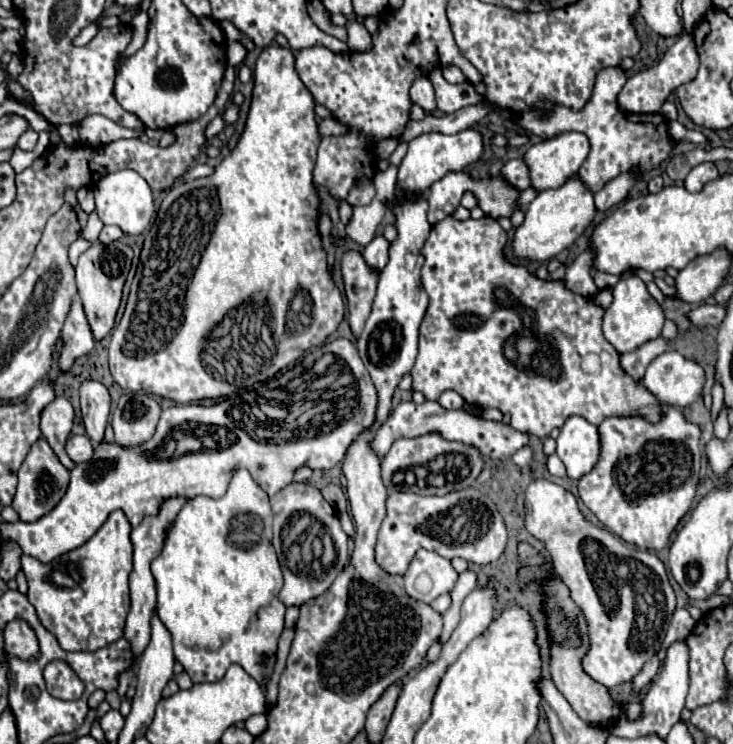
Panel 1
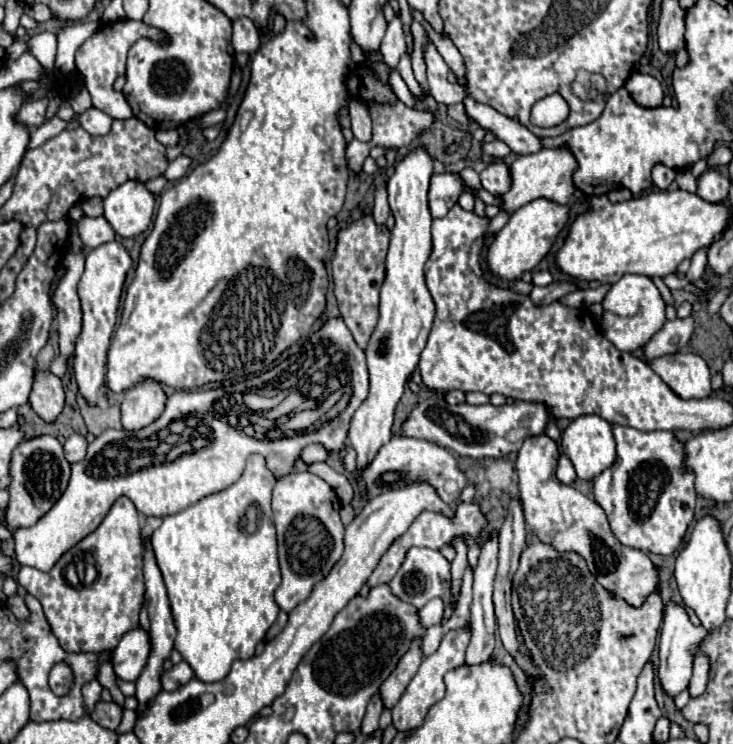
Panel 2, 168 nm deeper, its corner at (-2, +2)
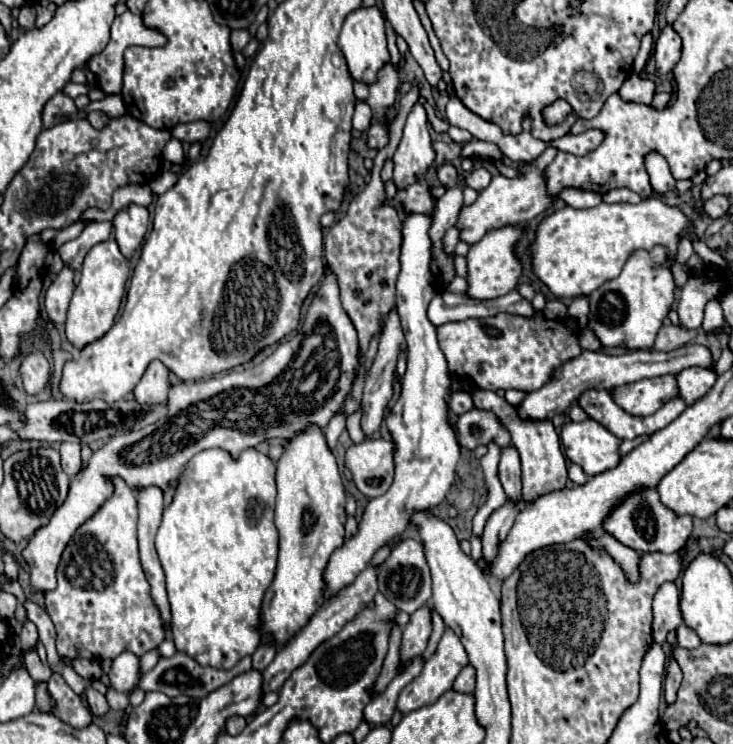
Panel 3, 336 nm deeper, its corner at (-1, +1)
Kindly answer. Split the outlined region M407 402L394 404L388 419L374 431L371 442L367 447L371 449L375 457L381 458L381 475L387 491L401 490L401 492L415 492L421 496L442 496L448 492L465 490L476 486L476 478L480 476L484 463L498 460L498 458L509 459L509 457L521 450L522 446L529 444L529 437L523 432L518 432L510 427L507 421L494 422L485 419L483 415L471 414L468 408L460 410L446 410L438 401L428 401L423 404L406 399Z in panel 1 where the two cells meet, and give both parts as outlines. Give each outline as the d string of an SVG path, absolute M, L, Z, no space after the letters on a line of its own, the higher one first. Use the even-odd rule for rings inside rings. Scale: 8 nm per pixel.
M409 399L406 400L407 402L400 402L398 406L396 404L392 406L388 419L374 431L371 442L366 444L375 457L384 459L392 444L399 439L417 438L429 432L441 434L443 438L449 441L465 442L466 445L478 447L486 461L490 461L490 458L498 460L498 458L504 458L504 456L506 456L505 459L509 459L514 452L529 444L527 434L514 430L507 421L494 422L487 420L483 415L471 414L471 410L468 408L446 410L438 404L438 401L426 400L419 405Z
M429 432L417 438L399 439L394 442L385 458L381 459L381 475L388 492L401 490L401 492L415 492L421 496L442 496L448 492L476 486L478 484L476 478L480 476L484 463L487 464L487 461L478 447L466 445L465 442L449 441L441 434Z

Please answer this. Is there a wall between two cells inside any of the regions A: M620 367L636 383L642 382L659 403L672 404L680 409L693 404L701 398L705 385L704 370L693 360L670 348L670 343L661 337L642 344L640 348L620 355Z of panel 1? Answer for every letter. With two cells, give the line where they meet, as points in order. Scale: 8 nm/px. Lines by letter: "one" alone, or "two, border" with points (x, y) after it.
A: two, border (669, 348), (660, 353), (646, 367), (642, 375), (642, 381)

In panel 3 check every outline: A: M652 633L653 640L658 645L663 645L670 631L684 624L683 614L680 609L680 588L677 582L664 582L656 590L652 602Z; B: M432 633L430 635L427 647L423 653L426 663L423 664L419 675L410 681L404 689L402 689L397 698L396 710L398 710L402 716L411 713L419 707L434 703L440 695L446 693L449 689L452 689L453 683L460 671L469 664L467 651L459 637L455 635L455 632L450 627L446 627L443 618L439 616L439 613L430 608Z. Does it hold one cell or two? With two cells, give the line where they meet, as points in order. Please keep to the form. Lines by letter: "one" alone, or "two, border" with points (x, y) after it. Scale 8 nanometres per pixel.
A: one
B: two, border (446, 627), (436, 644), (428, 660)

